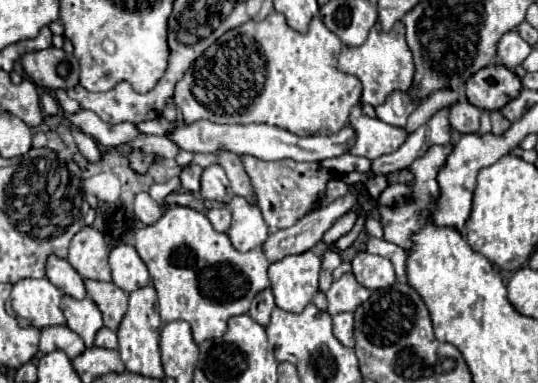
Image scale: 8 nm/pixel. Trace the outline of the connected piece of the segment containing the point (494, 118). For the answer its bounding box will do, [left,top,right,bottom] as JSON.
[490,110,511,134]

